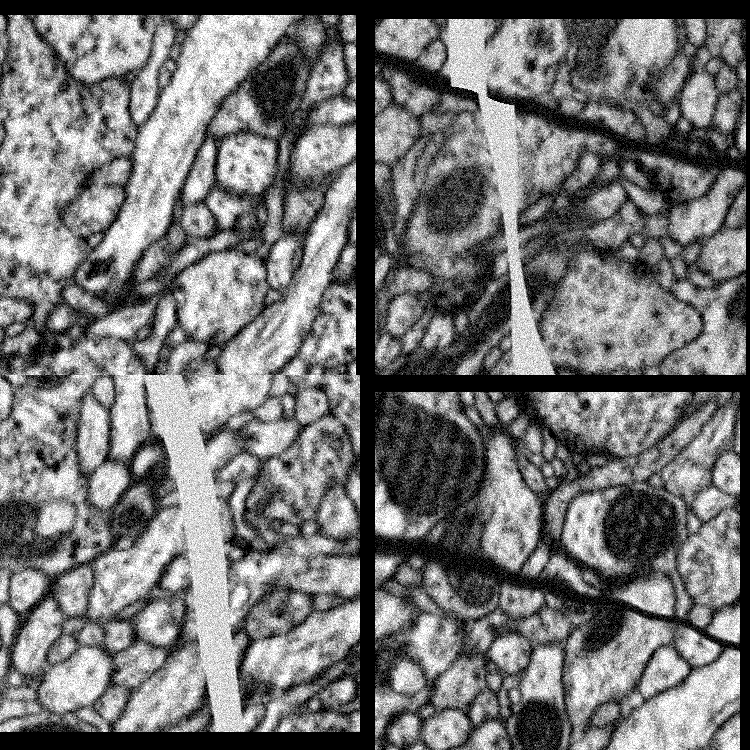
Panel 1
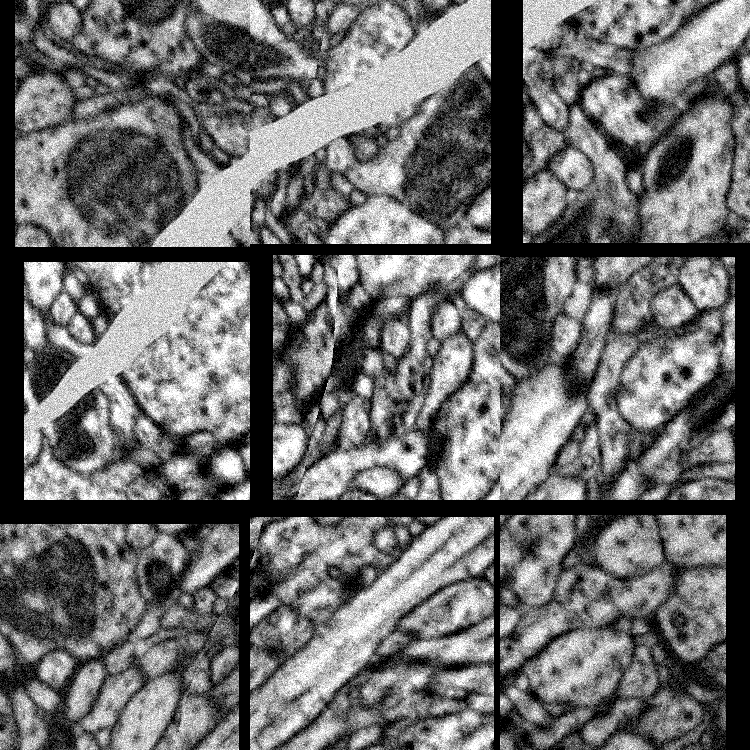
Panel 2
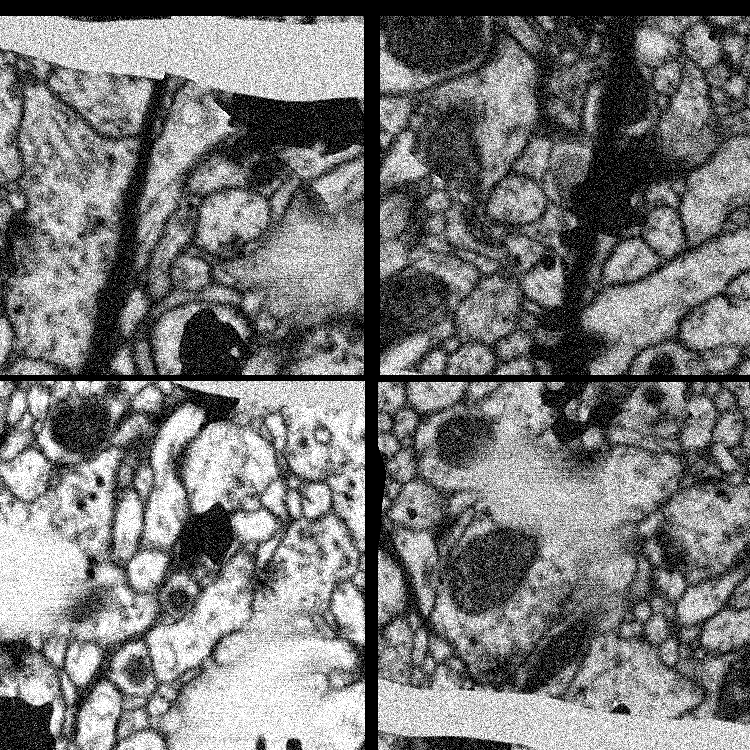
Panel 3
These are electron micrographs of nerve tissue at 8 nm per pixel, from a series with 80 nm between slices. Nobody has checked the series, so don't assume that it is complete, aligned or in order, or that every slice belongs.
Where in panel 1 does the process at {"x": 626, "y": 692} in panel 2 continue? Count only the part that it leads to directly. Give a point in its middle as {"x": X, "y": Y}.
{"x": 280, "y": 267}

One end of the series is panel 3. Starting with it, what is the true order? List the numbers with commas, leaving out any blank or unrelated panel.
3, 1, 2

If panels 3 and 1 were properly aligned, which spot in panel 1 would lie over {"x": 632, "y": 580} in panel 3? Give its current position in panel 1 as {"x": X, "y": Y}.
{"x": 619, "y": 207}

